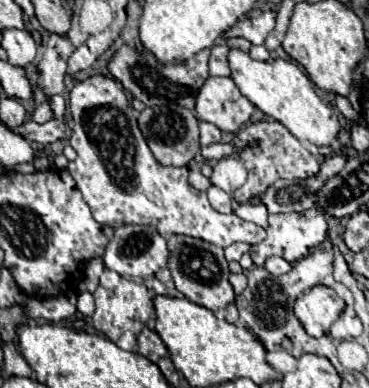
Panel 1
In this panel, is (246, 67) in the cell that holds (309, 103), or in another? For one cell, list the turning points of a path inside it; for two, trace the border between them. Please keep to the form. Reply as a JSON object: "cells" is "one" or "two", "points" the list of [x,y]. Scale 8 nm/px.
{"cells":"one","points":[[276,83]]}

